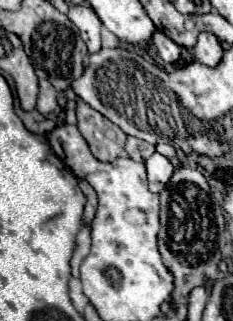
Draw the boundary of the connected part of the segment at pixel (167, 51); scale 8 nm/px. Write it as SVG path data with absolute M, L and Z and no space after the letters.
M156 30L150 38L150 46L156 50L156 54L166 62L166 64L178 64L180 60L180 46L174 44L168 36L164 36L160 30Z

